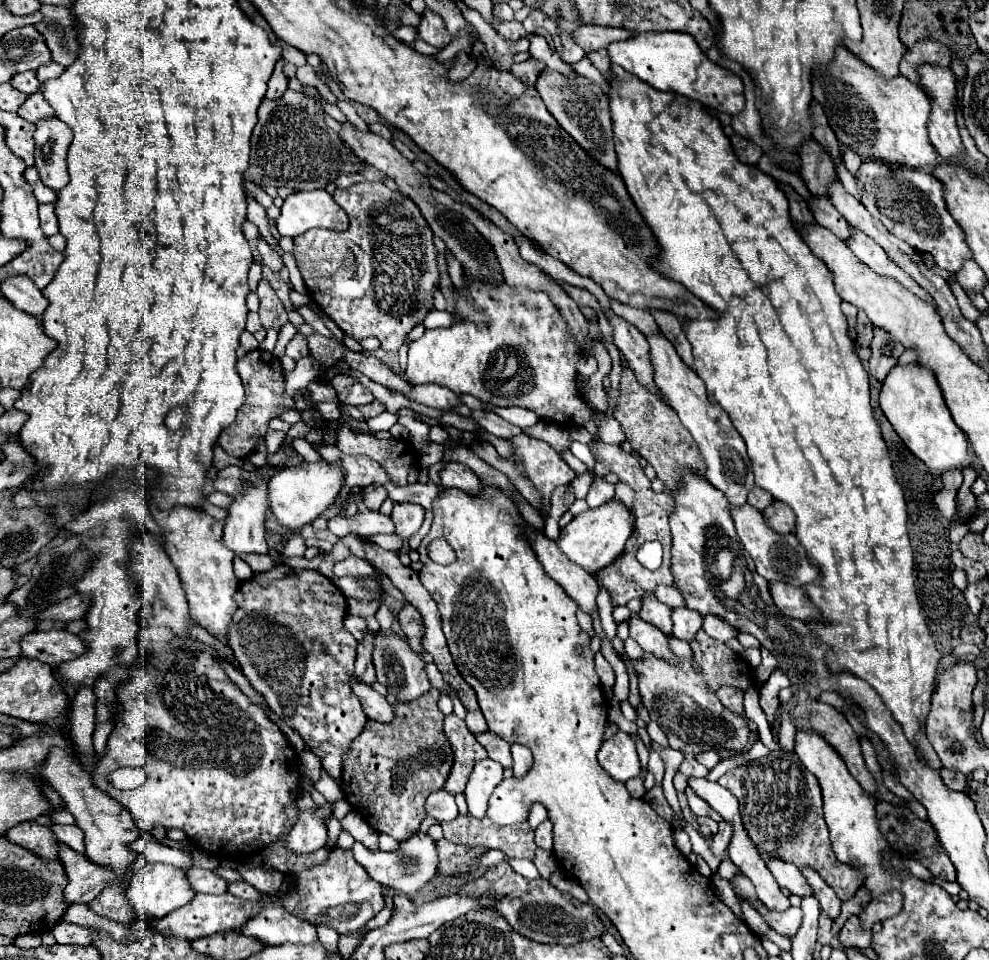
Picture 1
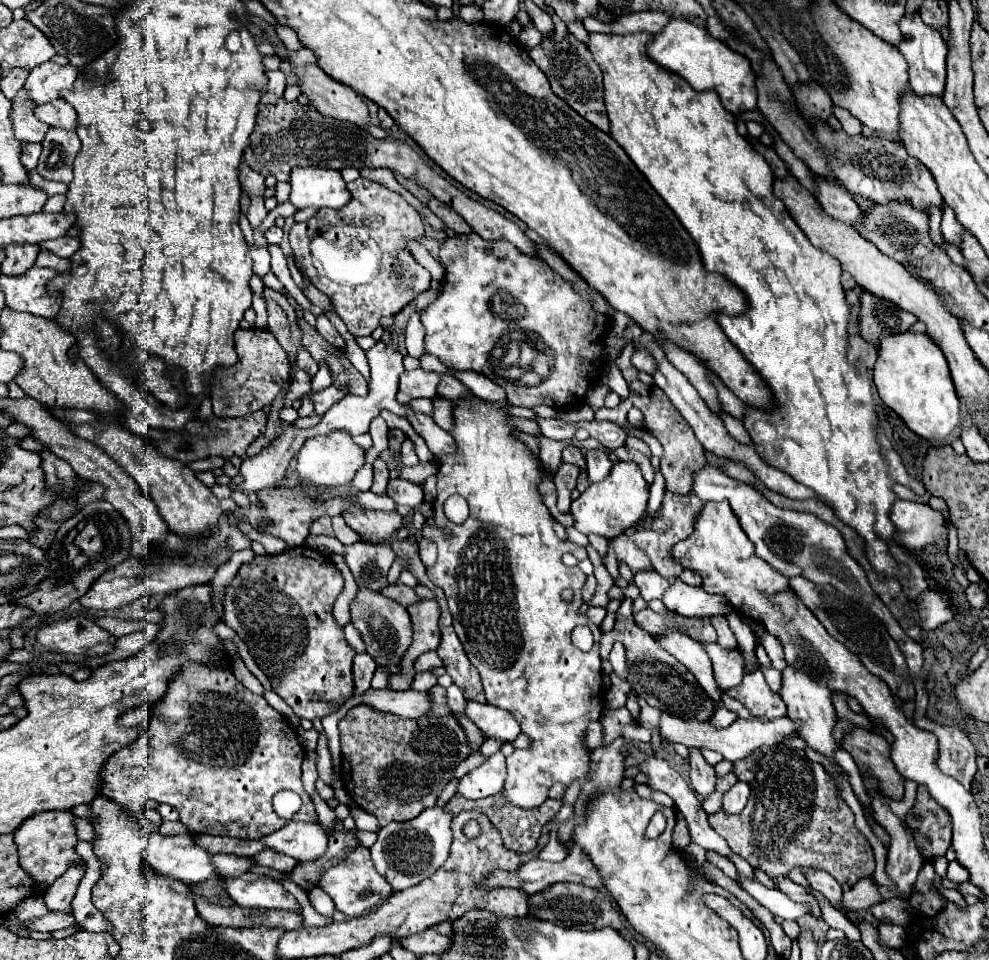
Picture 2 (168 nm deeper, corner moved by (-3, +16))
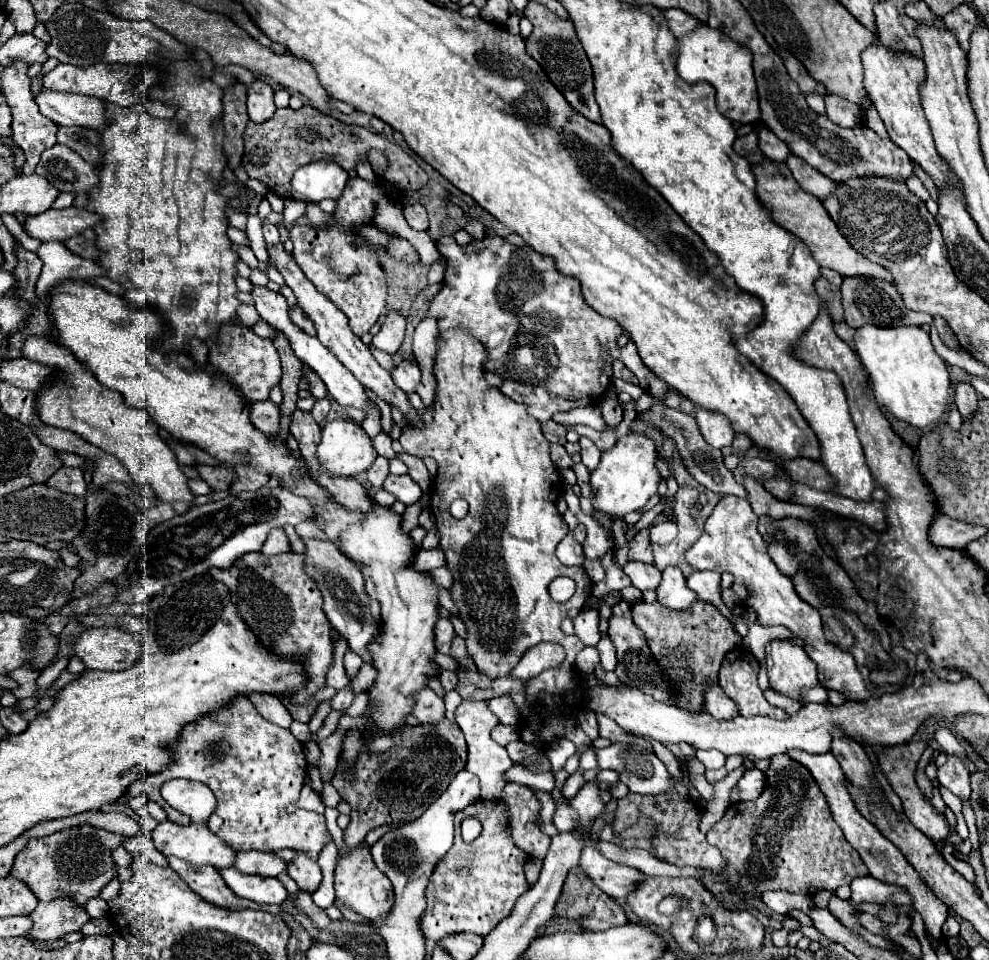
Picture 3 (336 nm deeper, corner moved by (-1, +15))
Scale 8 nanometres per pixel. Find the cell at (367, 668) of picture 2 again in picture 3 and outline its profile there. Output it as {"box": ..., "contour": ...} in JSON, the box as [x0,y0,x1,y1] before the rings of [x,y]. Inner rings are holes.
{"box":[331,687,353,711],"contour":[[[345,687],[345,689],[341,689],[341,691],[337,691],[337,695],[331,699],[331,709],[335,709],[335,711],[345,711],[351,703],[353,703],[353,691],[351,691],[351,687]]]}

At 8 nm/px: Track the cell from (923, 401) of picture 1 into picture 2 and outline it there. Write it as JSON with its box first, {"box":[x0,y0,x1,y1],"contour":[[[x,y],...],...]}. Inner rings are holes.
{"box":[873,330,959,442],"contour":[[[907,330],[903,334],[881,338],[873,382],[881,400],[921,438],[929,442],[947,442],[955,432],[959,424],[959,398],[949,376],[947,360],[927,334]]]}

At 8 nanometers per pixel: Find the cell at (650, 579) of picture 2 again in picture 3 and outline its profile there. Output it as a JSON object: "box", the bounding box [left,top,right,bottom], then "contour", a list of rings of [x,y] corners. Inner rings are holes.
{"box":[623,561,661,591],"contour":[[[629,561],[625,567],[623,567],[625,575],[633,581],[633,585],[639,589],[639,591],[645,591],[645,589],[657,589],[659,581],[661,581],[661,571],[655,569],[653,565],[647,565],[647,563],[639,563],[639,561]]]}

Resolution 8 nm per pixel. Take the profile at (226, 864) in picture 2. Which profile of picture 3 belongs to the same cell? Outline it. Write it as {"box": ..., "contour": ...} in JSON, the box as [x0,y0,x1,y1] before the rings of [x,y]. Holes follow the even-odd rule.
{"box":[235,851,287,877],"contour":[[[247,851],[247,853],[237,853],[235,867],[239,871],[251,869],[251,875],[261,875],[261,877],[279,877],[283,871],[287,871],[287,861],[277,857],[275,853],[263,853],[263,851]]]}

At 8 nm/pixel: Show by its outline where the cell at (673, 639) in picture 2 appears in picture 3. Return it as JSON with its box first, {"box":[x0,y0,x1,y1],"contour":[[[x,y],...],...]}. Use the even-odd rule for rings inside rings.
{"box":[705,685,739,721],"contour":[[[711,685],[705,695],[705,711],[711,713],[715,719],[729,721],[731,717],[737,717],[739,711],[735,709],[735,701],[731,701],[719,685]]]}

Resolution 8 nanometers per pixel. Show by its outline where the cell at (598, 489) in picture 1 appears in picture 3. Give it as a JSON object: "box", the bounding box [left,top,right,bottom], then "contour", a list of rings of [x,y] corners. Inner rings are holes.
{"box":[579,437,601,471],"contour":[[[579,437],[579,445],[581,445],[581,463],[593,471],[597,465],[599,465],[599,457],[601,457],[601,451],[597,449],[597,445],[587,439],[587,437]]]}

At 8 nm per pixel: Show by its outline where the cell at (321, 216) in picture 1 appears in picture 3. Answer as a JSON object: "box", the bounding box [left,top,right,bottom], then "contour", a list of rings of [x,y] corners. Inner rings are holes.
{"box":[293,161,347,203],"contour":[[[317,161],[303,165],[303,169],[293,175],[293,189],[309,201],[319,203],[321,199],[339,199],[347,179],[347,171],[339,169],[333,161]]]}

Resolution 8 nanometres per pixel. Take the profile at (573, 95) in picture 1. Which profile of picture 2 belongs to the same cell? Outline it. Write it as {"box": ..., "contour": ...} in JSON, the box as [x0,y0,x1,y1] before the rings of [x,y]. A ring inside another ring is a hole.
{"box":[529,36,609,132],"contour":[[[545,36],[543,42],[529,52],[529,56],[545,72],[553,92],[559,98],[563,98],[577,114],[581,114],[593,126],[601,128],[603,132],[609,132],[609,118],[607,118],[605,100],[603,100],[603,70],[593,60],[589,48],[585,44],[581,44],[573,36],[565,38],[563,42],[553,44],[553,42],[549,42],[549,36]]]}

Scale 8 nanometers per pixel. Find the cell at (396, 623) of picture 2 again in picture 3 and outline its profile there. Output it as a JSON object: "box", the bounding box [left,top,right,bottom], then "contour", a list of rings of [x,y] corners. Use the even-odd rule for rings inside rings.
{"box":[303,539,379,663],"contour":[[[303,539],[305,543],[305,569],[309,577],[315,579],[323,595],[323,613],[331,621],[331,625],[347,639],[351,651],[355,651],[365,663],[371,663],[371,655],[367,651],[367,643],[371,637],[379,633],[379,603],[373,601],[363,589],[363,575],[359,567],[339,551],[339,547],[331,541]]]}

